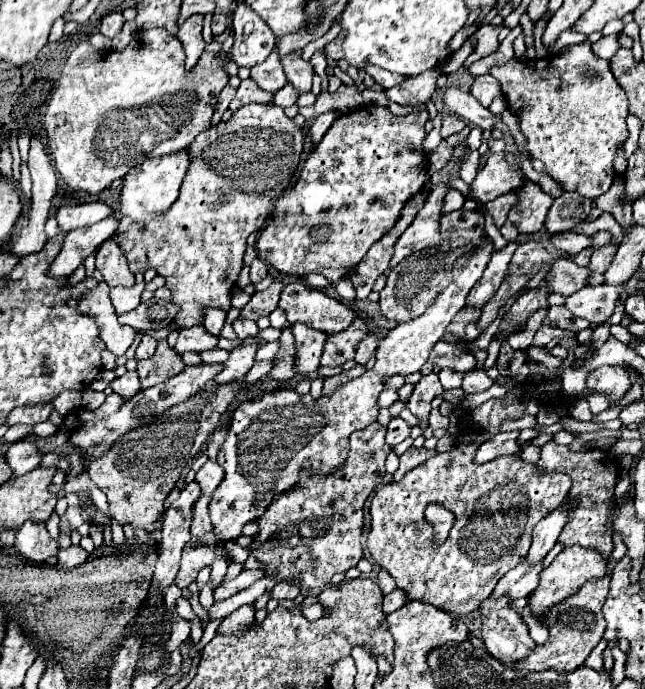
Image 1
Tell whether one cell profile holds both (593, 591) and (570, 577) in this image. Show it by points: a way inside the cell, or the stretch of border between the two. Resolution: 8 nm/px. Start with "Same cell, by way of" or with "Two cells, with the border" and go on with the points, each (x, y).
Two cells, with the border (560, 603), (578, 594), (580, 588), (583, 588), (586, 582), (599, 580), (607, 574)

